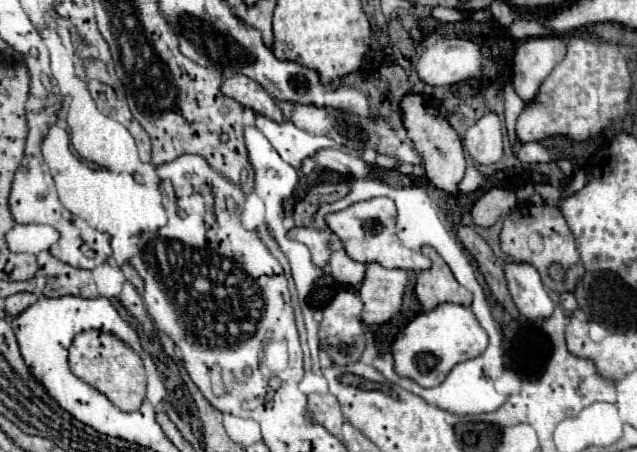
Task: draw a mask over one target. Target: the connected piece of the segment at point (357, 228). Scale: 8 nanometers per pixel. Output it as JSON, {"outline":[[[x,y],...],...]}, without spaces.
{"outline":[[[373,197],[361,203],[353,203],[351,207],[337,211],[337,213],[329,213],[325,217],[327,227],[341,239],[347,255],[359,263],[371,263],[377,261],[387,269],[407,269],[407,271],[423,271],[431,267],[431,261],[421,253],[421,251],[413,251],[407,249],[397,233],[395,233],[395,203],[389,197]]]}

